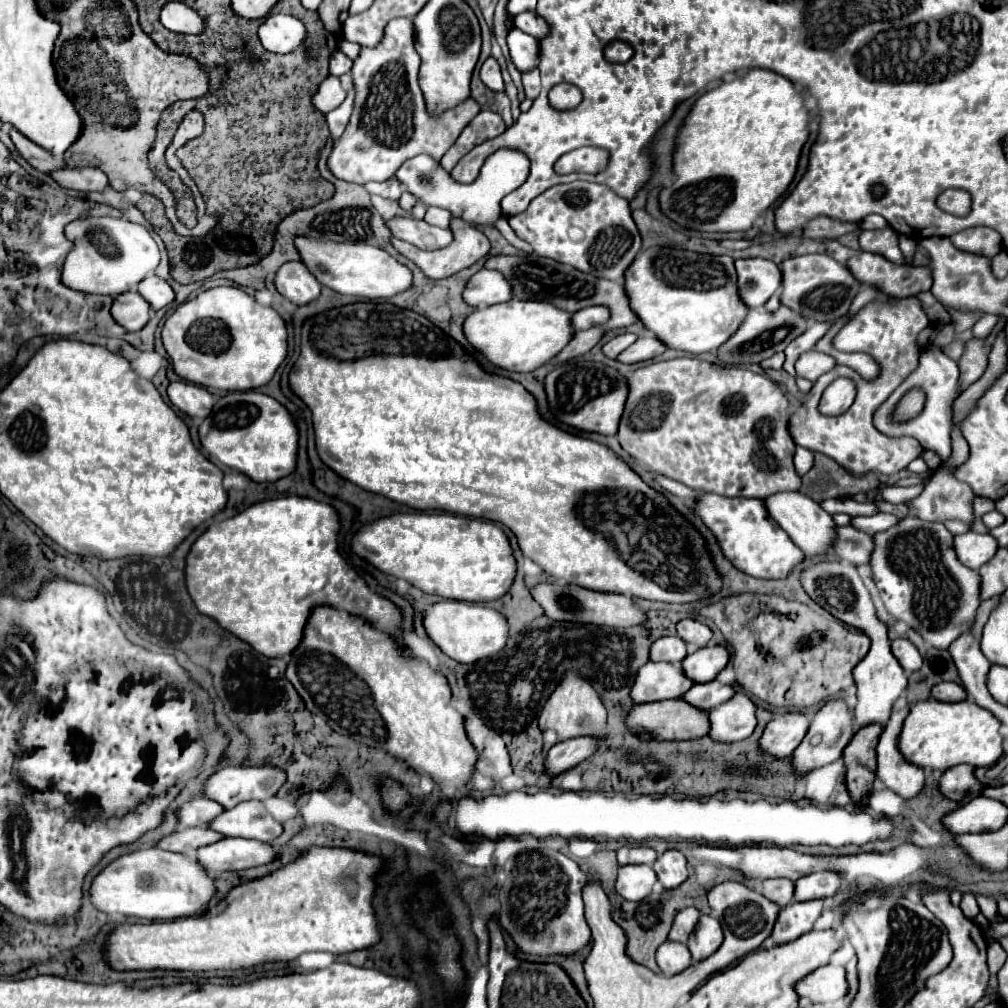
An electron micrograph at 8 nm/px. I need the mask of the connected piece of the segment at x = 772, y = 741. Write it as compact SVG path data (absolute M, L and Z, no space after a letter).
M780 712L768 722L760 738L760 746L772 756L780 756L780 758L790 756L806 736L808 726L810 726L810 720L806 714Z

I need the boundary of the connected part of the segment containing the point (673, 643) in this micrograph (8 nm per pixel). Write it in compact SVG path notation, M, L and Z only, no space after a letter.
M670 636L670 638L660 638L652 644L650 660L680 664L686 658L686 654L688 654L688 644L680 636Z

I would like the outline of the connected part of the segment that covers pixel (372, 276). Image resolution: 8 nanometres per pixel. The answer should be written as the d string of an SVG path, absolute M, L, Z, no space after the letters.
M296 236L294 246L300 254L302 264L312 272L312 276L322 284L340 294L360 296L366 300L390 298L404 290L408 290L412 282L412 272L392 258L388 252L356 242L356 244L342 244L332 240L316 240L308 236Z

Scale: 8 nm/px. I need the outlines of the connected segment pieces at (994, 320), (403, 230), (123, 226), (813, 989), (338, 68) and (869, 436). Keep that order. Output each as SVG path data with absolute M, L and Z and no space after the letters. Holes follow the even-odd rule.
M984 314L984 316L976 322L976 326L972 328L972 332L974 332L976 338L984 340L984 338L988 338L988 336L992 334L992 330L994 330L996 324L998 324L998 316L988 316L988 314Z
M394 218L386 223L392 234L400 240L406 240L422 250L438 250L448 246L454 238L450 230L442 230L438 226L430 226L424 220L414 218Z
M88 216L72 220L64 234L76 244L68 254L62 270L62 284L86 292L86 294L106 294L116 296L124 294L138 286L140 280L154 274L154 268L160 262L160 250L150 232L126 218L110 216Z
M820 966L818 970L806 974L802 980L794 984L796 994L802 998L810 998L812 1002L836 1002L844 998L844 990L848 988L844 980L842 966Z
M336 48L334 54L330 56L330 74L332 76L342 76L342 74L348 72L350 66L352 66L352 60L340 48Z
M908 297L888 302L888 300L872 300L868 302L834 338L834 346L842 352L864 352L870 354L878 366L880 372L876 380L864 380L858 372L854 372L848 366L836 366L832 372L820 376L812 392L808 392L804 404L788 418L788 432L794 440L796 446L808 448L810 452L820 452L832 460L836 460L848 474L862 478L870 472L874 474L896 474L904 470L912 458L918 458L922 454L920 442L912 438L886 438L884 434L876 432L872 426L872 412L876 406L880 406L892 392L894 388L918 366L920 358L920 344L918 344L918 334L928 328L932 322L926 316L922 304L915 297ZM838 376L852 378L856 382L858 394L854 404L836 418L826 418L818 416L818 400L822 396L822 390L828 386Z

